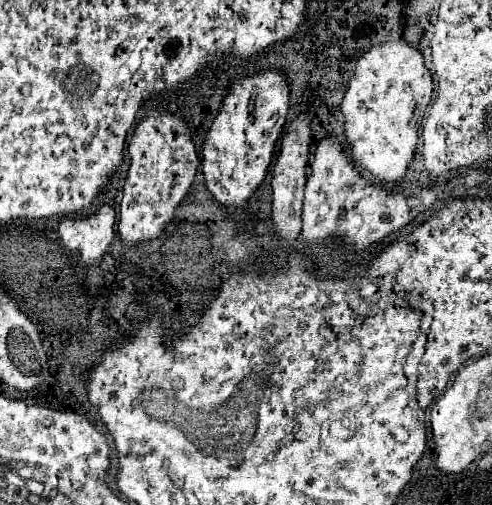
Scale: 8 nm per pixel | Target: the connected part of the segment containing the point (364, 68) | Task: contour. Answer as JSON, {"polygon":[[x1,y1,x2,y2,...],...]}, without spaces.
{"polygon":[[389,41,371,47,357,61,353,79,349,82,349,89,341,103,341,113,345,117,345,137,355,163,387,185,401,183,407,175,409,163,413,161,415,147,419,141,419,123,423,121,423,113,431,103,431,95,433,79,423,63,423,55,415,47,407,45,405,41]]}

